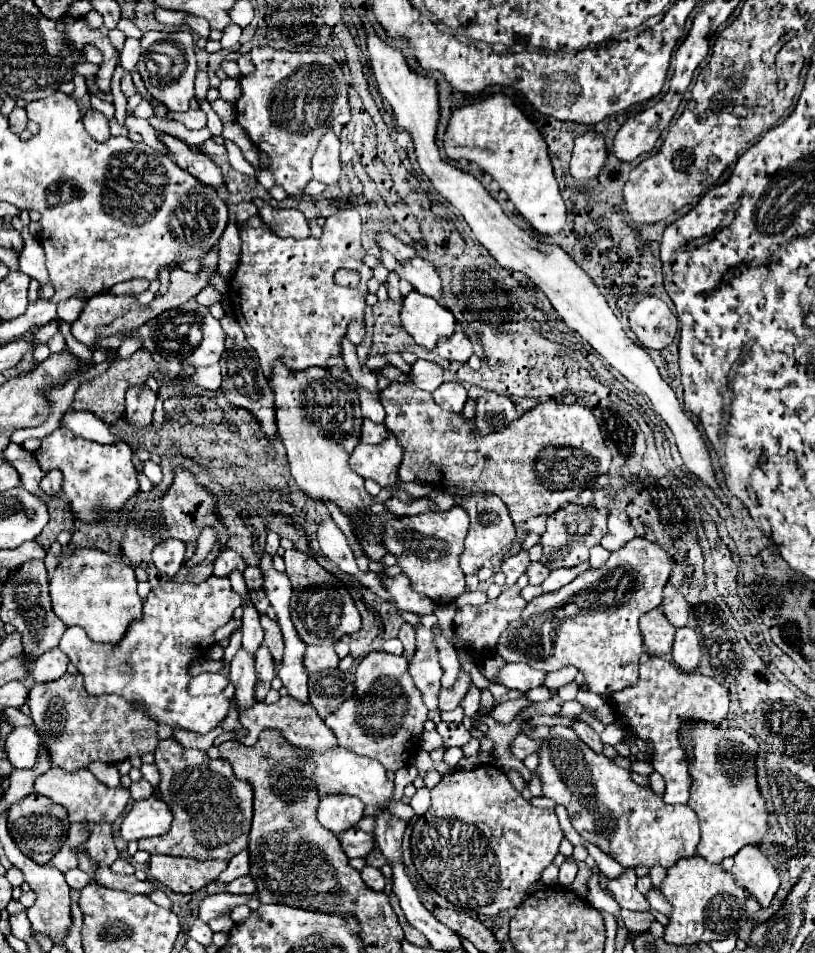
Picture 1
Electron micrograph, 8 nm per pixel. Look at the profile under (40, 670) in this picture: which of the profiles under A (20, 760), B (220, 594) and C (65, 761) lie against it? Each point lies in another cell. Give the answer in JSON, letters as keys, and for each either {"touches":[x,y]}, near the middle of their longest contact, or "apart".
{"A":"apart","B":{"touches":[64,653]},"C":{"touches":[50,680]}}

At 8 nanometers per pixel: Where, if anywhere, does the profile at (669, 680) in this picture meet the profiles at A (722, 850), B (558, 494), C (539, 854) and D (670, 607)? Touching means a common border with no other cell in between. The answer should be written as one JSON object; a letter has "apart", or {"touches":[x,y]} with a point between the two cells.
{"A":{"touches":[687,763]},"B":"apart","C":"apart","D":"apart"}

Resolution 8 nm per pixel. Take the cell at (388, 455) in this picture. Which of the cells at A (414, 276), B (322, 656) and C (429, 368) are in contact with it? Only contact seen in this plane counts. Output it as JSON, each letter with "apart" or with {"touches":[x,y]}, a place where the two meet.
{"A":"apart","B":"apart","C":"apart"}

